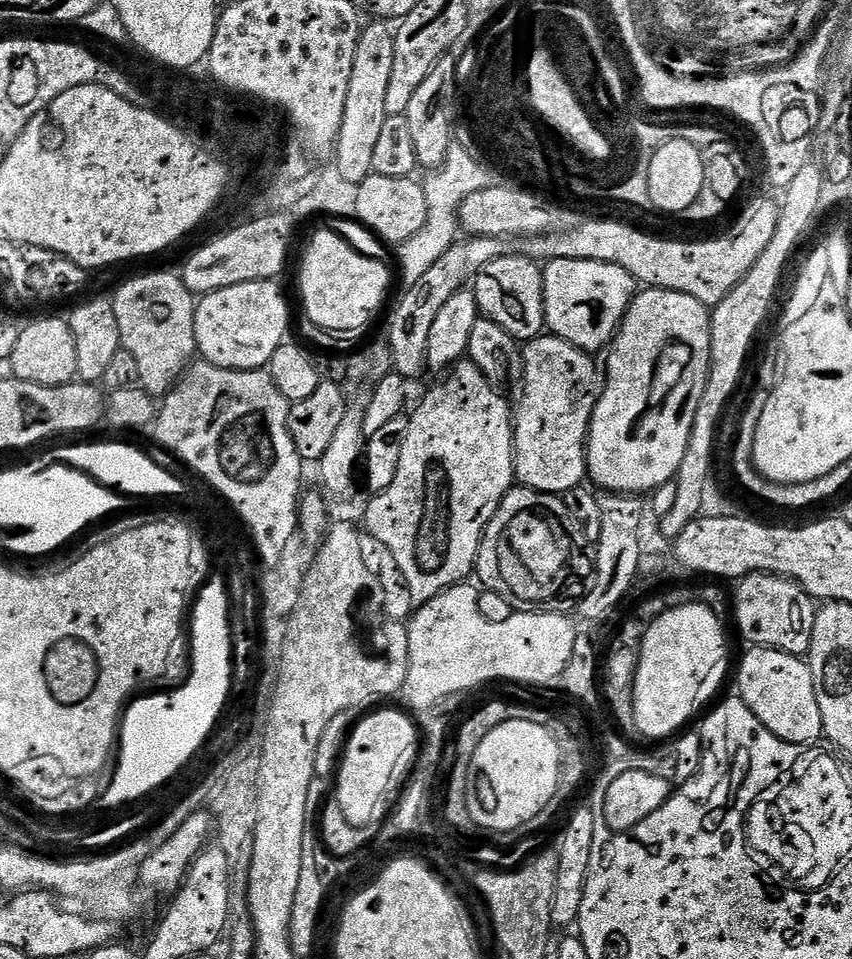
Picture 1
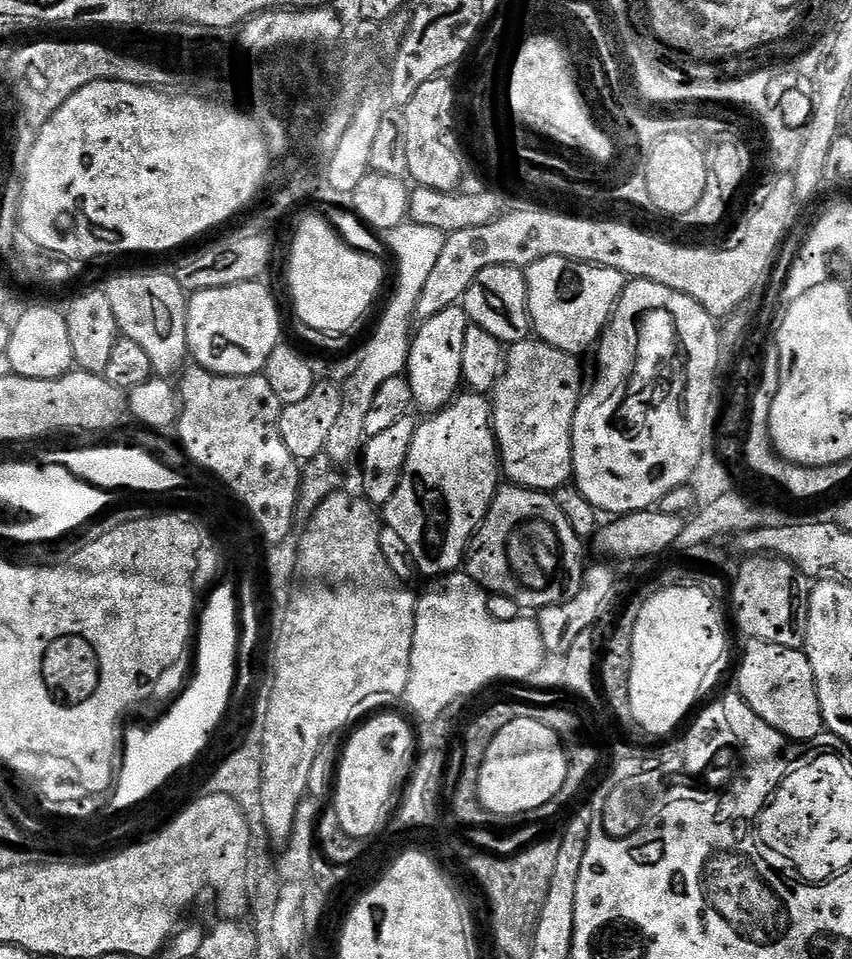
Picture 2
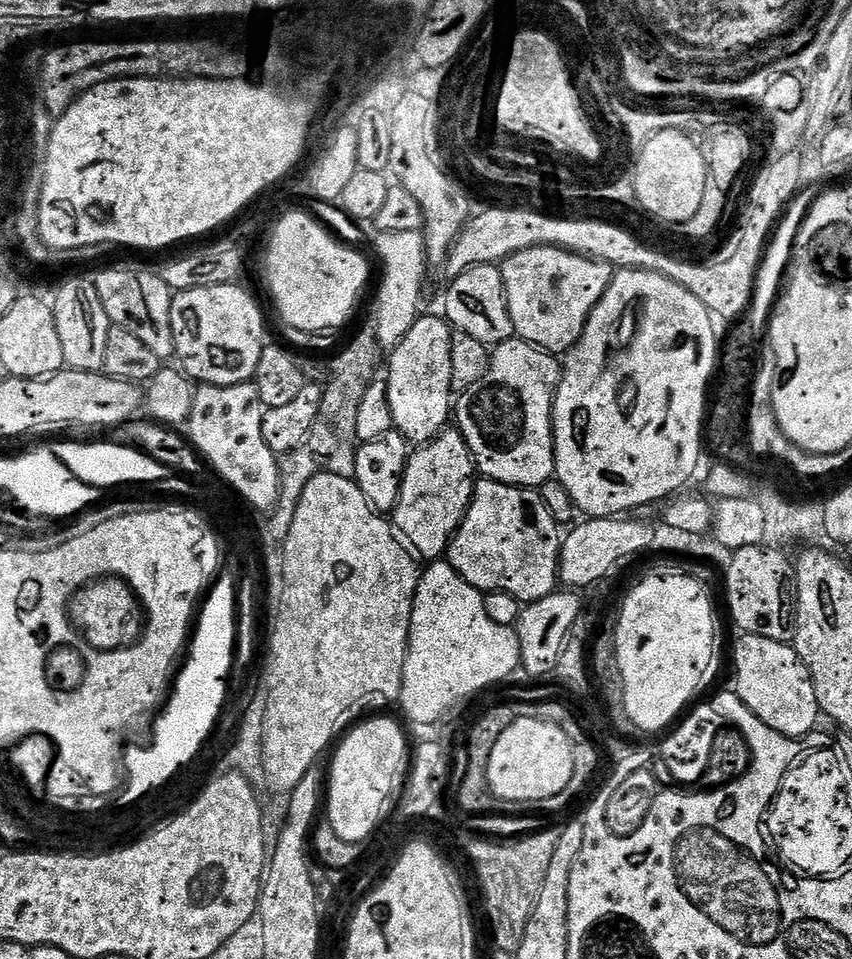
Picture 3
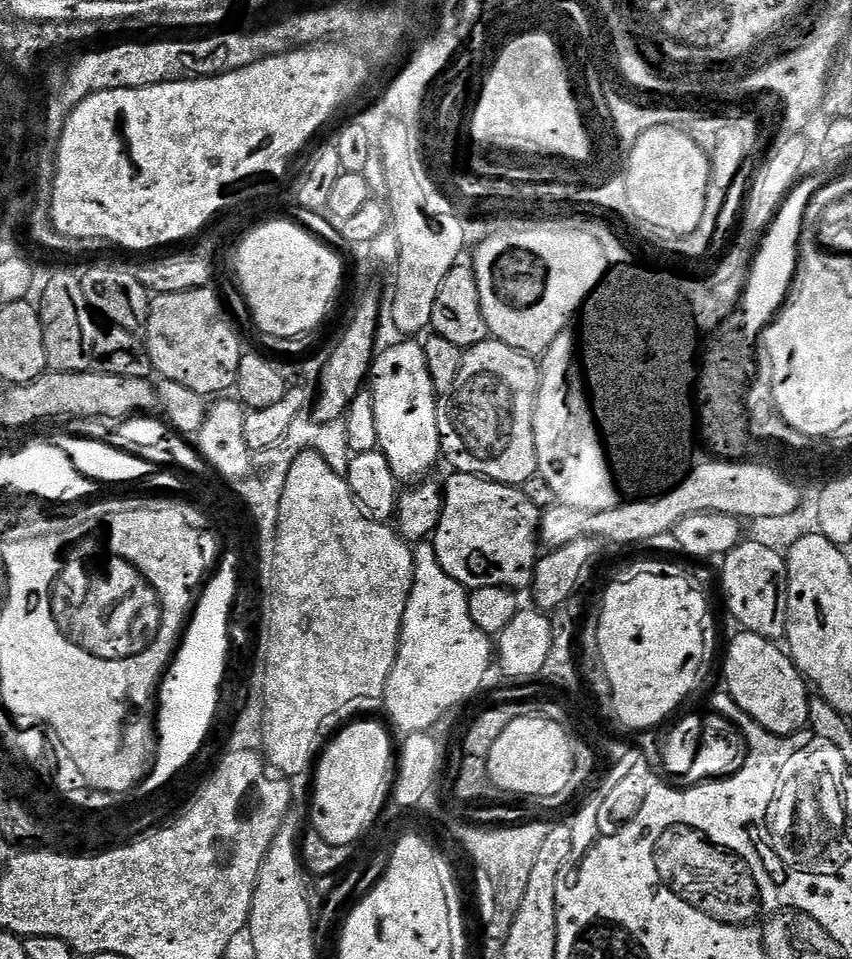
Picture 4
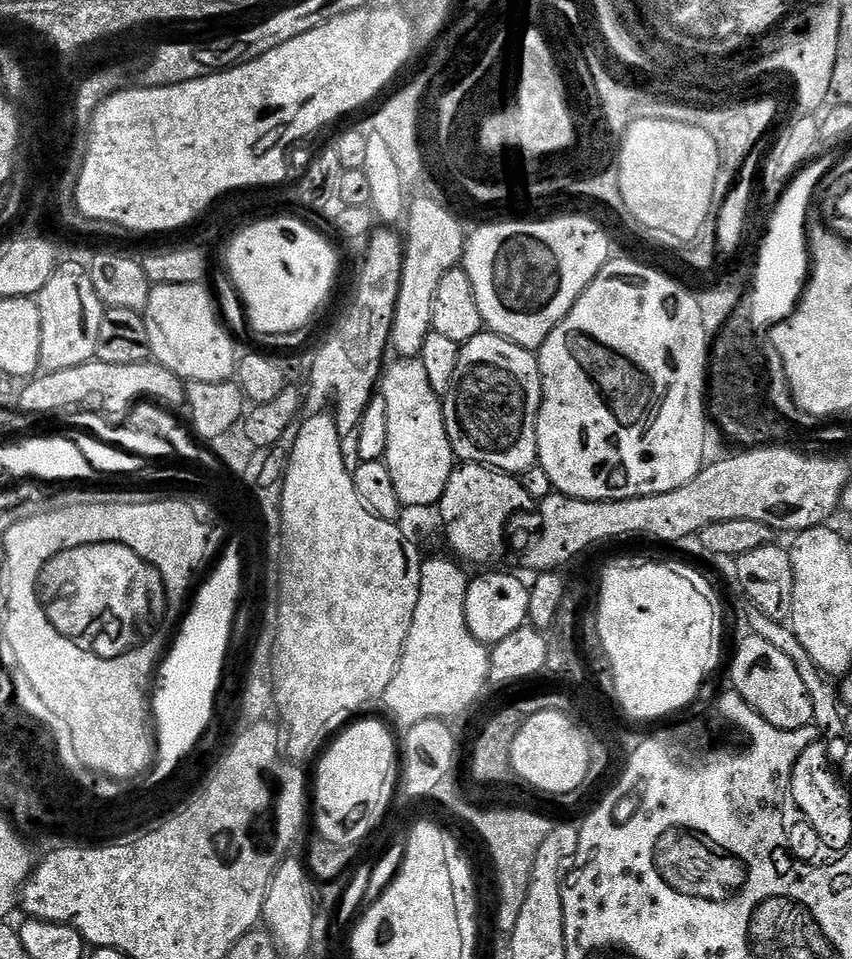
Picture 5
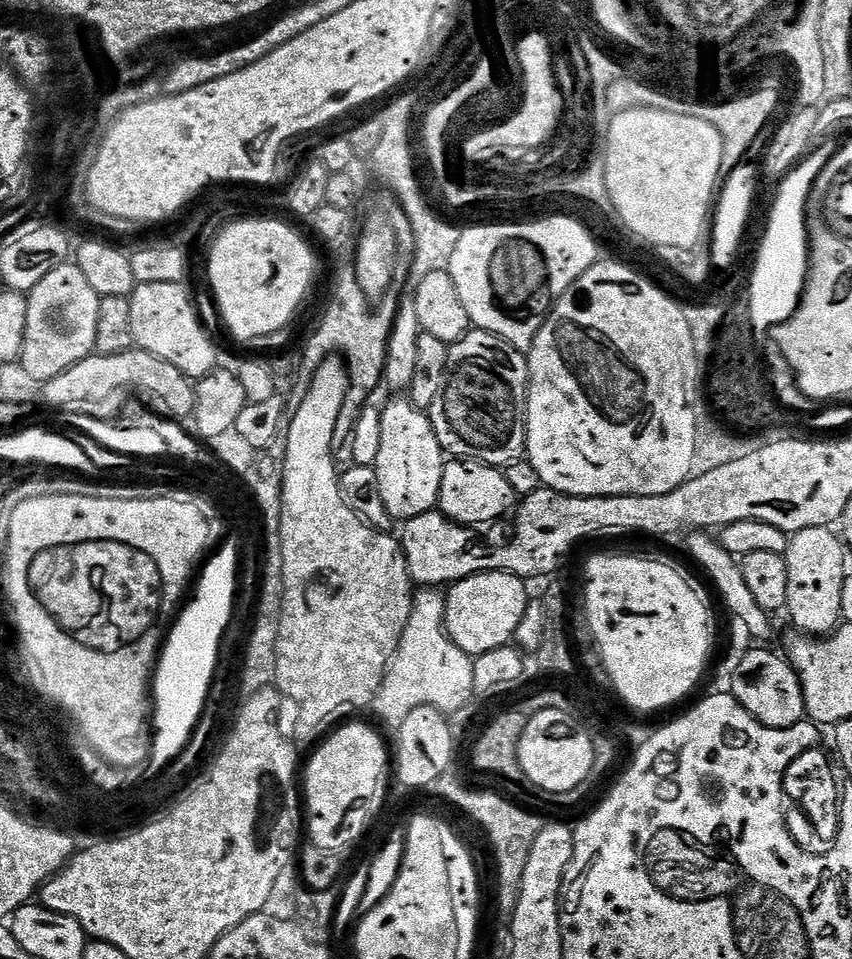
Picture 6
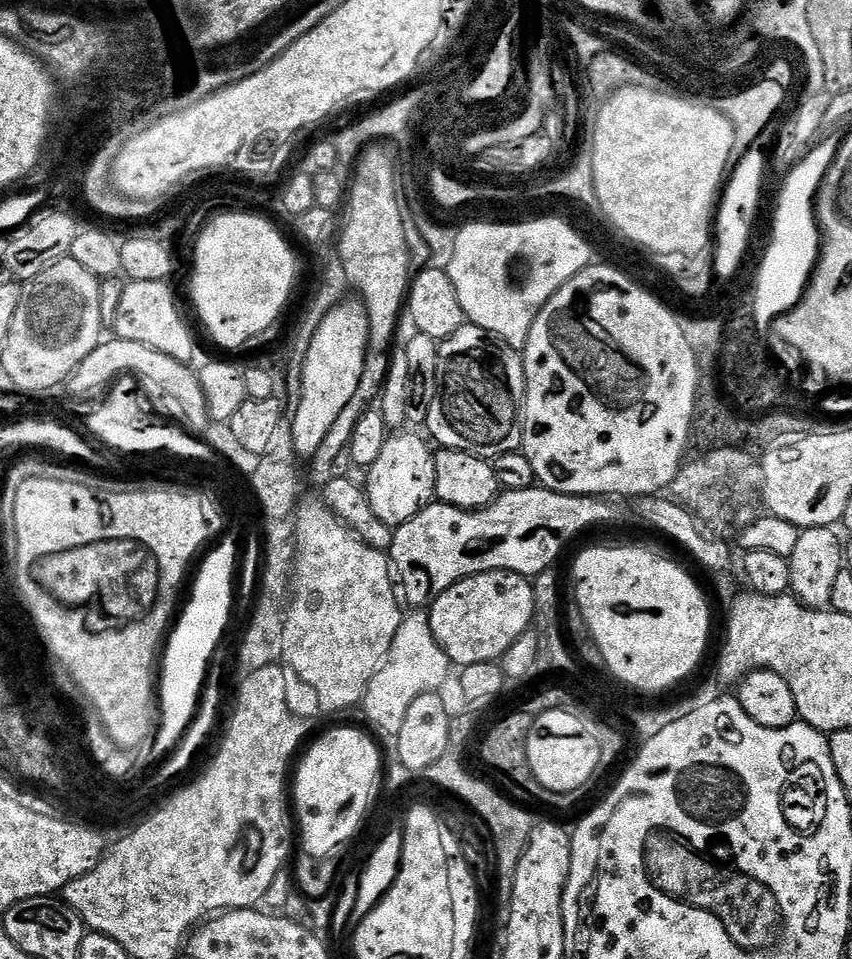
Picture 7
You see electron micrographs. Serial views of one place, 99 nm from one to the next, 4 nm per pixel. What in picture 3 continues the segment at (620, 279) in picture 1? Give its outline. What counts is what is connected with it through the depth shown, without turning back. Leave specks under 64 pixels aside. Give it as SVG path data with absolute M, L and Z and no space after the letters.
M524 248L499 265L513 333L546 352L567 354L576 345L594 306L606 294L614 269L611 264L579 256L565 248Z

